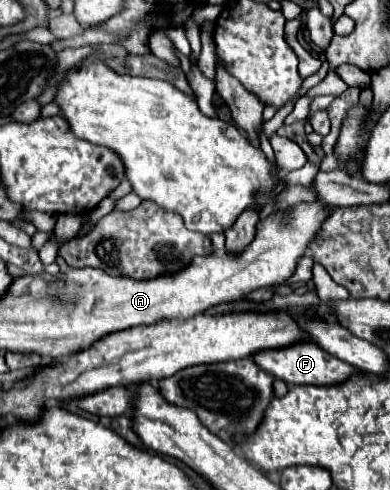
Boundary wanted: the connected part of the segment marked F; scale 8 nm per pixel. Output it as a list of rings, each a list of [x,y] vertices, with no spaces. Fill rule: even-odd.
[[[300,341],[290,347],[270,349],[270,351],[258,351],[258,355],[252,357],[258,367],[262,367],[266,373],[270,373],[276,379],[282,379],[290,385],[332,385],[342,383],[350,377],[350,373],[356,373],[358,369],[352,365],[346,365],[344,361],[332,357],[322,347],[318,347],[314,341]]]

